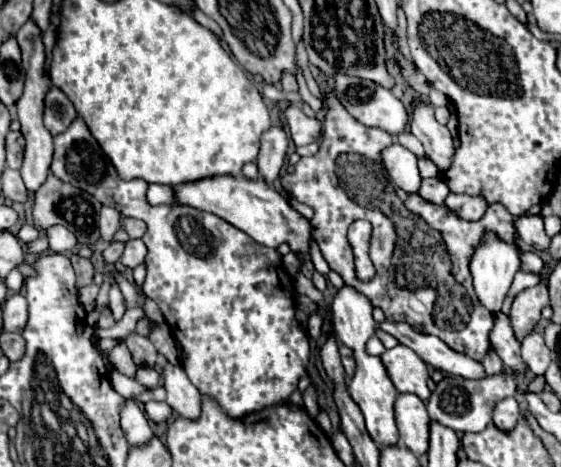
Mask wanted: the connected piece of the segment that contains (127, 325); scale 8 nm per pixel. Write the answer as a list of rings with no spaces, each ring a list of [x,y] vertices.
[[[129,308],[123,316],[121,322],[117,322],[113,328],[102,329],[99,327],[89,327],[92,332],[92,336],[96,338],[127,338],[129,334],[135,332],[135,324],[137,320],[143,316],[143,310],[141,308]]]

